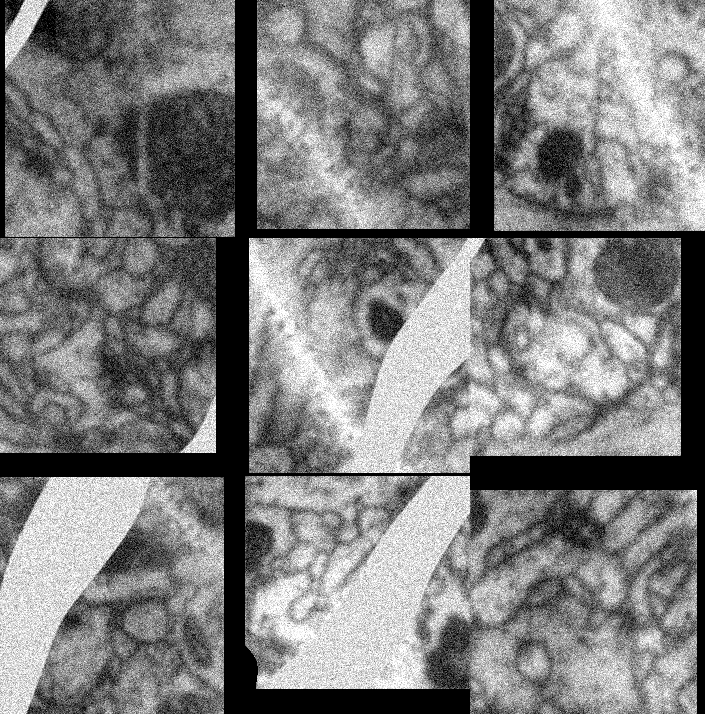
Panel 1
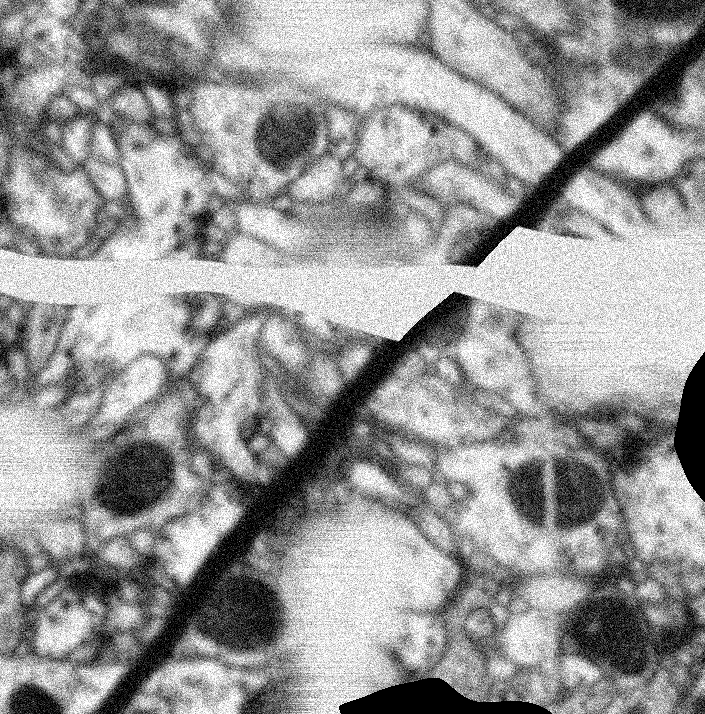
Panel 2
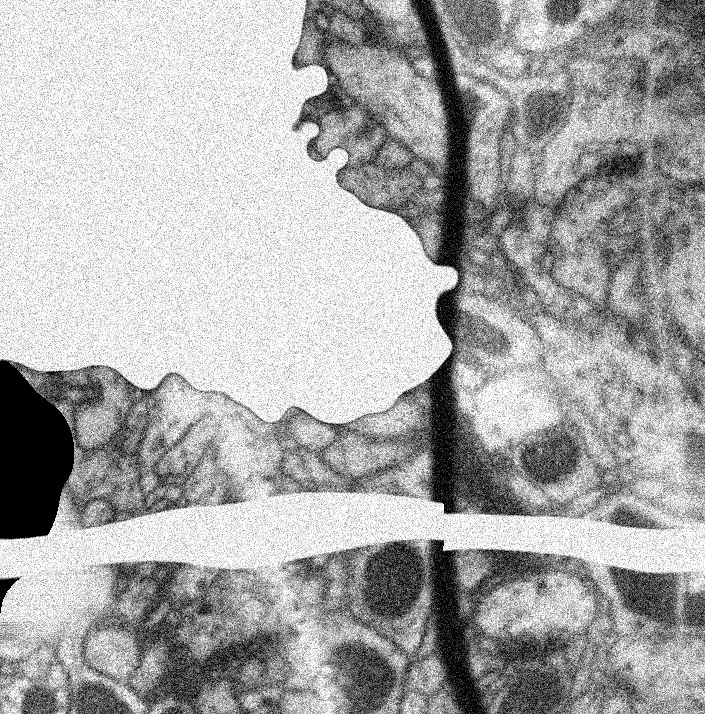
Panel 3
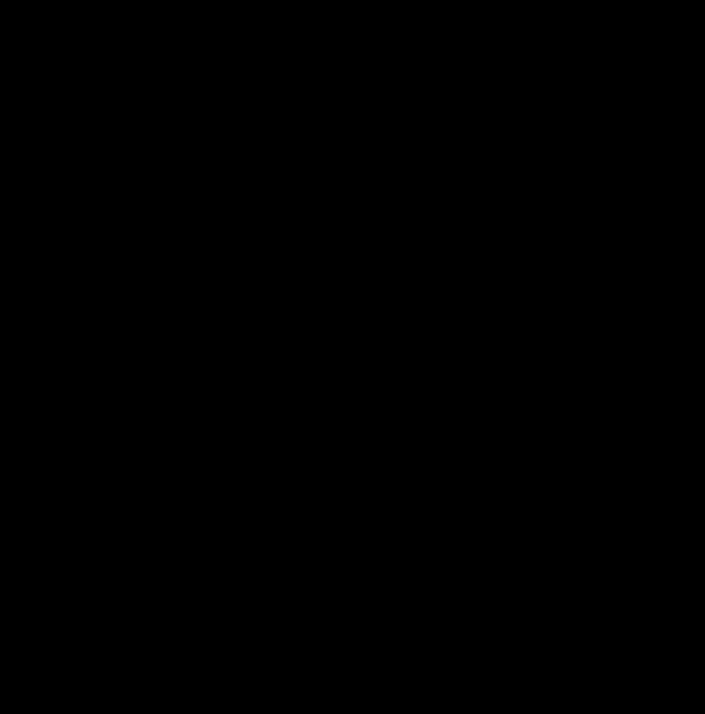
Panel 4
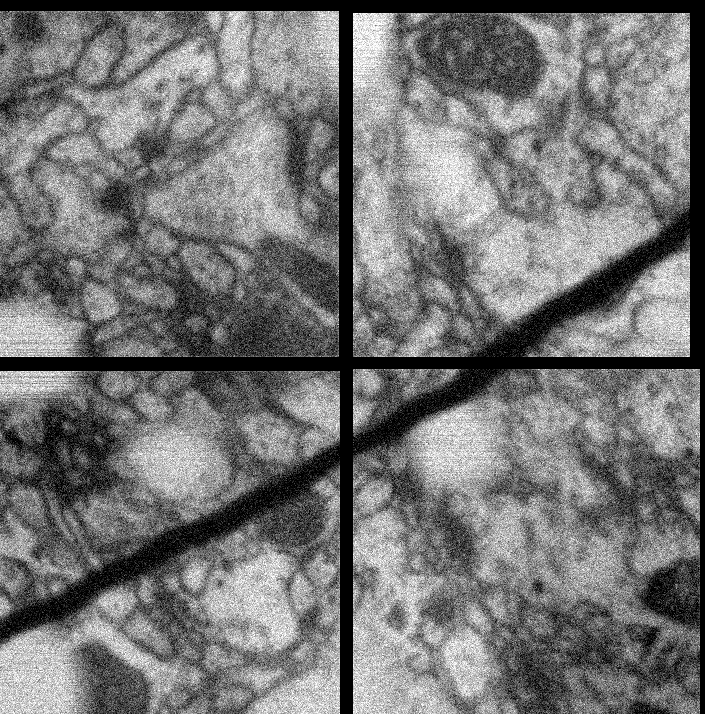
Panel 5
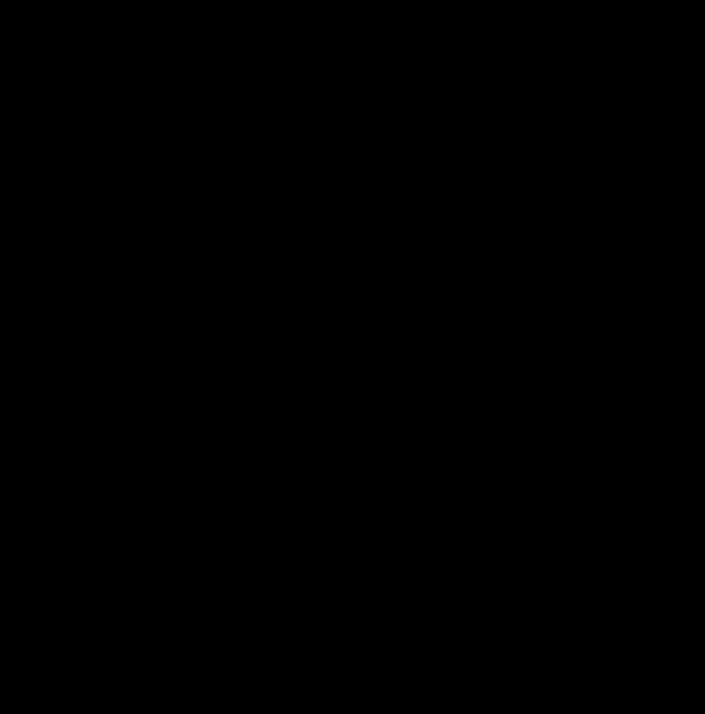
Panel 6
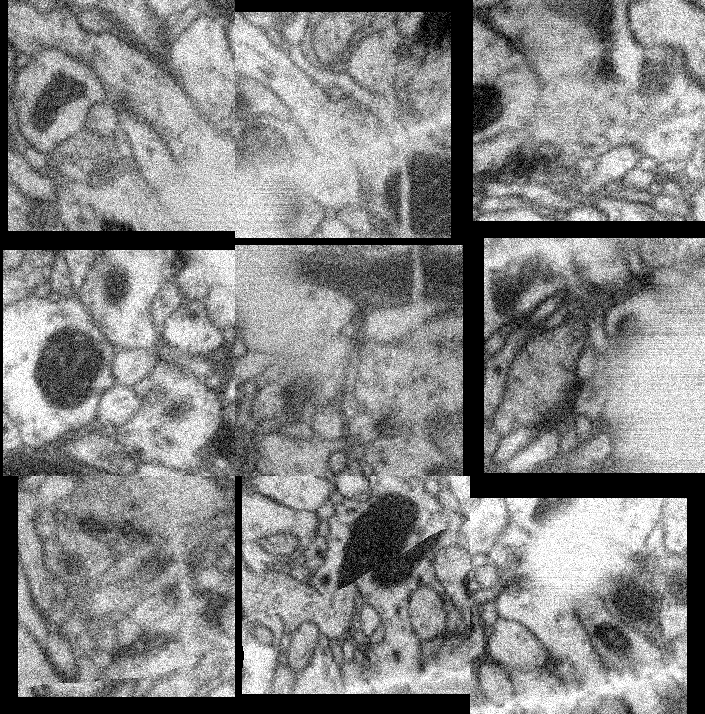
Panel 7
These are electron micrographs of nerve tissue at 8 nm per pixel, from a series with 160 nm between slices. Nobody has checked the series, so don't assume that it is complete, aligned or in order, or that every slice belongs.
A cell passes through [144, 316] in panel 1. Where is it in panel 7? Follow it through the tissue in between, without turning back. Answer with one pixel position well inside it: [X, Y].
[427, 613]

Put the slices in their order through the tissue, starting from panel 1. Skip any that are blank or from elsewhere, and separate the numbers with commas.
1, 5, 3, 7, 2

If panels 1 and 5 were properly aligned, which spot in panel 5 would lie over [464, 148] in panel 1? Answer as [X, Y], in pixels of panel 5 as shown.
[547, 429]

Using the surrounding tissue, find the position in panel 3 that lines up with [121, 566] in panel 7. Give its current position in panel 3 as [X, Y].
[600, 104]

